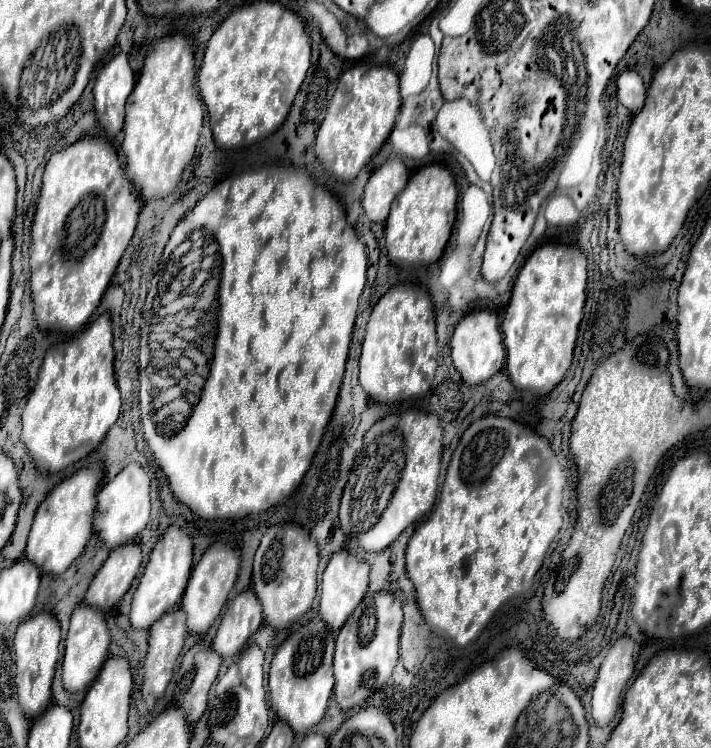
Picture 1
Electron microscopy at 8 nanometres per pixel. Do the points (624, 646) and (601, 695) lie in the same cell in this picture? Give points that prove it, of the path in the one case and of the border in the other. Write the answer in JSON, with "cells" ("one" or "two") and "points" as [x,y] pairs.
{"cells":"one","points":[[610,680]]}

